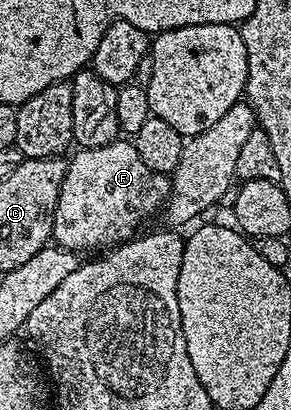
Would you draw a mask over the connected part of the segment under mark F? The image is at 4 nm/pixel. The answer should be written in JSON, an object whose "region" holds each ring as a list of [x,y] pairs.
{"region":[[[125,140],[95,149],[78,149],[75,157],[69,158],[54,212],[52,234],[61,248],[85,254],[86,249],[102,251],[117,246],[131,240],[141,230],[138,228],[165,206],[172,188],[171,178],[165,173],[154,173],[136,155],[134,144]]]}

